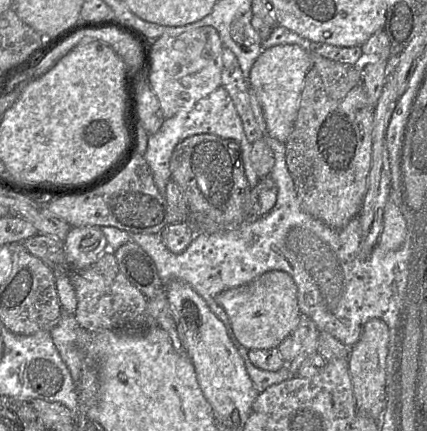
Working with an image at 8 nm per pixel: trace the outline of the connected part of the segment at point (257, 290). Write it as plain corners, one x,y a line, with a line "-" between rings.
273,270
266,272
262,275
260,275
257,279
253,280
252,282
239,286
237,288
231,288
225,291
222,291
216,296
216,302
225,310
229,322
232,326
233,333
238,340
238,342
243,345
246,349
251,350
251,349
272,349
272,348
277,348
279,344
287,337
291,336
294,330
296,329
299,319
300,319
300,311
298,307
298,299
297,299
297,287
292,279
292,277
284,272
284,271
279,271
279,270

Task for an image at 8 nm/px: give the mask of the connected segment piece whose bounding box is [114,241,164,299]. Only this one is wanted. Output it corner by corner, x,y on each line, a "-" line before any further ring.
128,241
114,255
122,274
147,299
153,299
164,292
164,284
152,258
137,243

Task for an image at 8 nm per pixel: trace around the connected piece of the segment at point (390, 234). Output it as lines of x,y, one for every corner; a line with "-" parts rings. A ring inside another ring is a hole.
388,199
383,213
383,230
376,247
381,250
397,249
405,238
406,220
397,205

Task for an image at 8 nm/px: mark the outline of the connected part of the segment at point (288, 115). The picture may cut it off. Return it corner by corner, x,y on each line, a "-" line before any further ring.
280,44
263,49
251,68
250,86
262,108
267,135
280,142
285,143
294,129
310,66
311,56
305,46

